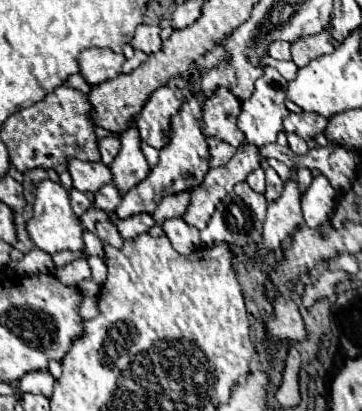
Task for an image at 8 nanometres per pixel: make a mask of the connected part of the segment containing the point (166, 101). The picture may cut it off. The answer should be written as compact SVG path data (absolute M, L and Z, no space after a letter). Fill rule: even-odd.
M161 87L159 91L155 91L155 95L151 95L147 105L135 119L135 125L141 131L141 139L161 151L169 143L169 121L179 113L179 105L181 101L169 87Z

